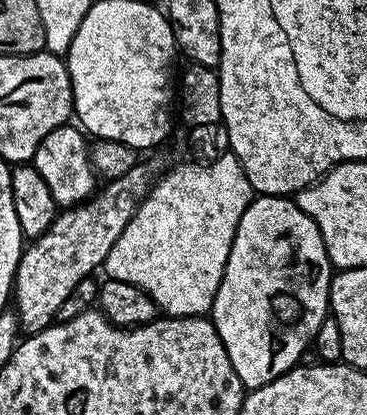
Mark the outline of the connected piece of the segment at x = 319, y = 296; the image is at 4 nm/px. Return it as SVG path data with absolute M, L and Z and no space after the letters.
M263 195L252 200L250 207L246 207L246 211L238 223L238 231L234 235L234 243L230 247L230 255L226 259L222 283L216 286L216 298L210 310L212 326L218 331L222 343L226 347L226 355L230 355L230 363L234 363L234 371L238 371L238 379L242 379L245 390L261 389L266 383L278 379L278 375L296 368L302 353L315 342L318 327L324 322L325 317L329 316L328 288L332 285L333 276L334 266L332 260L328 258L328 252L318 227L314 223L314 219L310 219L310 215L306 215L298 208L295 200L288 197L265 197Z

